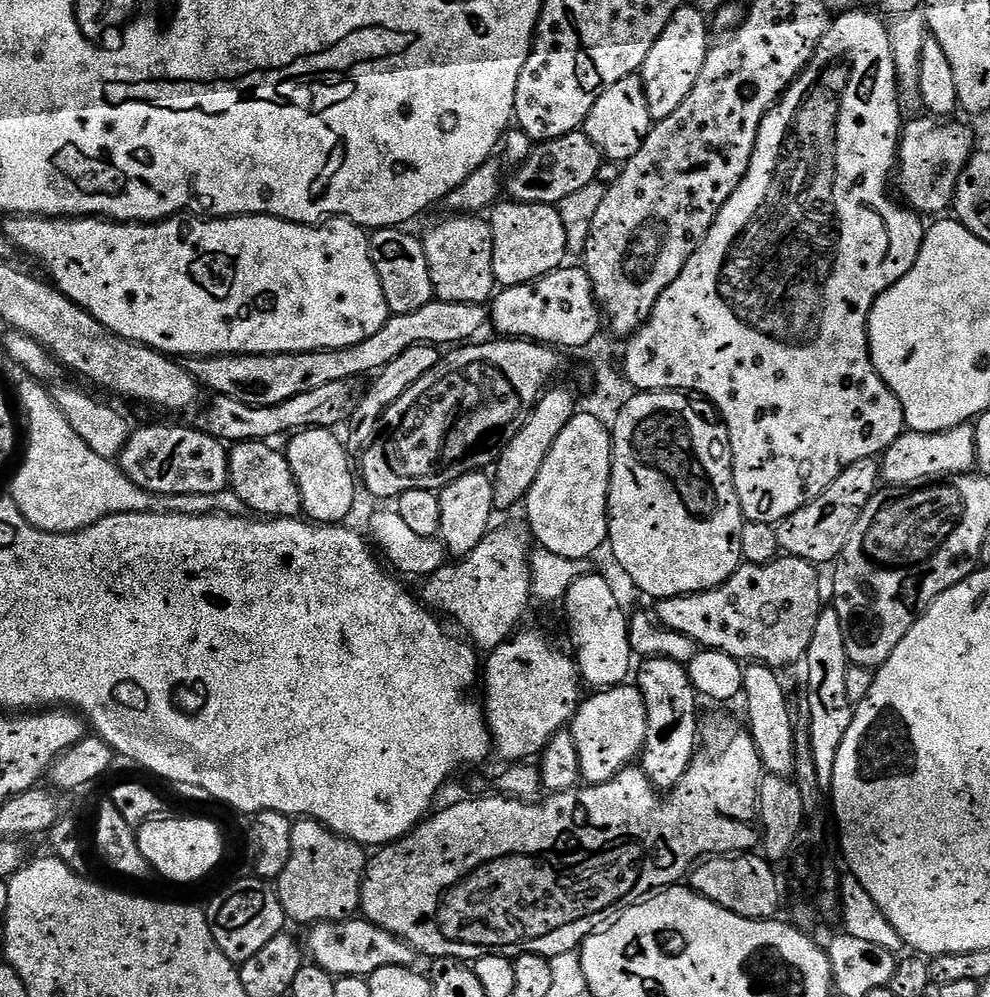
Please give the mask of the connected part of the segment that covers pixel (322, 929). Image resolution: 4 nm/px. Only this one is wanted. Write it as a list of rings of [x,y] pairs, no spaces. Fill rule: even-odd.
[[[363,918],[342,920],[339,924],[314,924],[307,929],[306,952],[311,963],[337,978],[341,976],[373,976],[386,966],[416,968],[421,953],[400,936],[387,932]]]

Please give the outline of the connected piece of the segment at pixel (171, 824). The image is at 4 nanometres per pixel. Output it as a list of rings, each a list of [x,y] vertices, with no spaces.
[[[176,816],[173,820],[147,820],[136,828],[138,846],[146,862],[158,877],[165,876],[176,884],[192,884],[208,876],[224,856],[224,836],[212,820],[200,816]]]

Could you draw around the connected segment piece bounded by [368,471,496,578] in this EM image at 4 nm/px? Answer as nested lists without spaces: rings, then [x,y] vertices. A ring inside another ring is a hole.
[[[483,471],[471,472],[458,478],[450,486],[440,489],[438,493],[440,497],[438,539],[414,534],[414,530],[410,530],[410,525],[400,517],[399,511],[374,513],[368,520],[368,528],[372,531],[373,537],[371,536],[371,539],[374,541],[375,547],[379,549],[382,556],[382,551],[384,551],[385,557],[383,556],[383,559],[389,565],[392,563],[391,567],[401,577],[420,576],[419,578],[427,578],[434,574],[446,564],[444,548],[452,555],[452,558],[465,558],[475,550],[493,527],[492,512],[494,513],[496,503],[494,502],[492,481],[493,477]],[[439,540],[444,543],[444,548],[439,544]]]

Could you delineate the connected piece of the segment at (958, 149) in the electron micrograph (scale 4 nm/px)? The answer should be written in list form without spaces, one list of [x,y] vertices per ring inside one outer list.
[[[927,114],[921,115],[921,120],[912,120],[903,125],[900,133],[900,154],[898,157],[898,180],[900,176],[900,192],[904,195],[903,203],[907,205],[911,211],[917,214],[925,214],[924,212],[940,212],[936,214],[944,214],[944,212],[953,207],[956,199],[956,187],[958,186],[958,178],[962,174],[962,170],[967,166],[969,158],[974,154],[974,147],[972,148],[972,132],[964,124],[955,124],[957,121],[952,118],[933,118]]]

